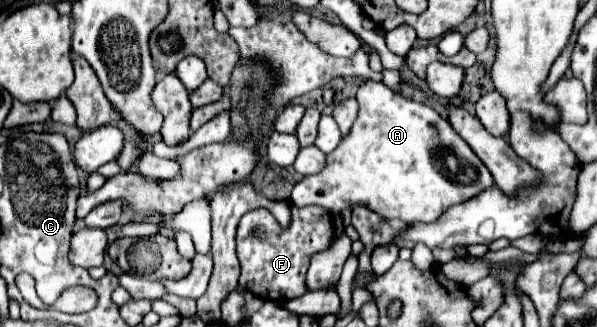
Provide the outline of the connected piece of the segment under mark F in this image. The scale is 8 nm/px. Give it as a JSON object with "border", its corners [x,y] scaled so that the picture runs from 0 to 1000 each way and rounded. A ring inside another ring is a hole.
{"border":[[[482,618],[489,673],[482,697],[472,697],[452,642],[429,636],[415,648],[402,685],[395,716],[399,746],[399,795],[405,813],[405,881],[436,905],[439,917],[476,924],[486,911],[506,905],[513,881],[513,826],[519,813],[519,789],[543,758],[553,758],[559,722],[559,673],[556,654],[539,630],[496,630]]]}

